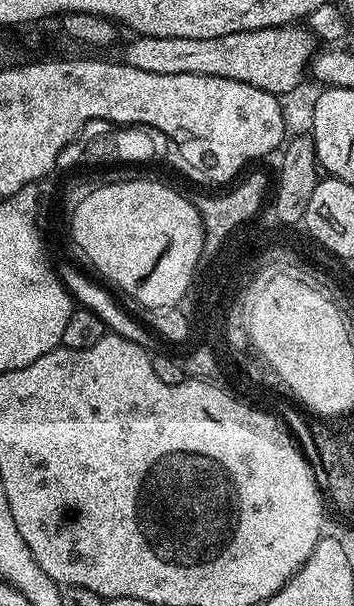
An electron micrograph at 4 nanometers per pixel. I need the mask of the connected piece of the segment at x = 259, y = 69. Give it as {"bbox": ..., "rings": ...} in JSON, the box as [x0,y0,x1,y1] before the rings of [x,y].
{"bbox":[122,24,317,95],"rings":[[[302,24],[278,25],[272,29],[250,29],[233,35],[221,35],[217,39],[157,39],[156,37],[130,38],[132,41],[123,49],[122,64],[137,67],[137,71],[149,71],[153,75],[209,75],[224,77],[253,87],[261,87],[276,95],[291,93],[303,81],[312,57],[317,52],[317,38]]]}

